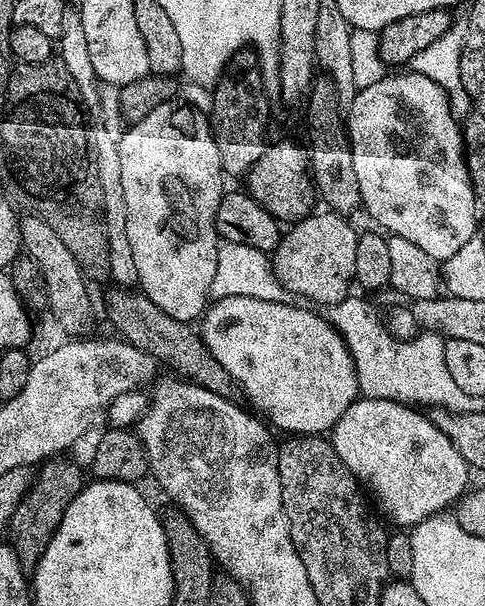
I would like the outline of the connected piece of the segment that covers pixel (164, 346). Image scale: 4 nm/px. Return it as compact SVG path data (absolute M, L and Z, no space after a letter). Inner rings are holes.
M131 287L111 288L115 289L111 289L107 293L107 317L111 320L112 327L119 332L116 334L122 340L145 351L150 357L154 357L156 362L163 364L164 361L175 372L172 374L178 375L180 378L205 387L228 399L240 396L240 386L231 380L229 371L225 371L225 367L221 367L221 363L217 363L217 359L204 345L202 336L196 330L194 333L188 322L178 321L171 315L165 315L141 291L136 291Z

